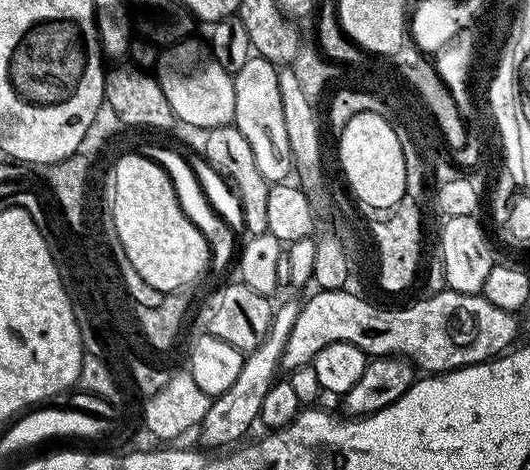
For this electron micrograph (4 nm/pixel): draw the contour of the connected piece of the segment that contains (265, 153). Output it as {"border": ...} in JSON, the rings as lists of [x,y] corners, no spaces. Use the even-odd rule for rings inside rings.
{"border":[[[251,54],[240,71],[233,75],[236,110],[232,124],[252,146],[257,169],[270,184],[289,181],[295,167],[294,155],[289,150],[287,123],[284,122],[279,71],[279,65],[268,62],[268,58]]]}

